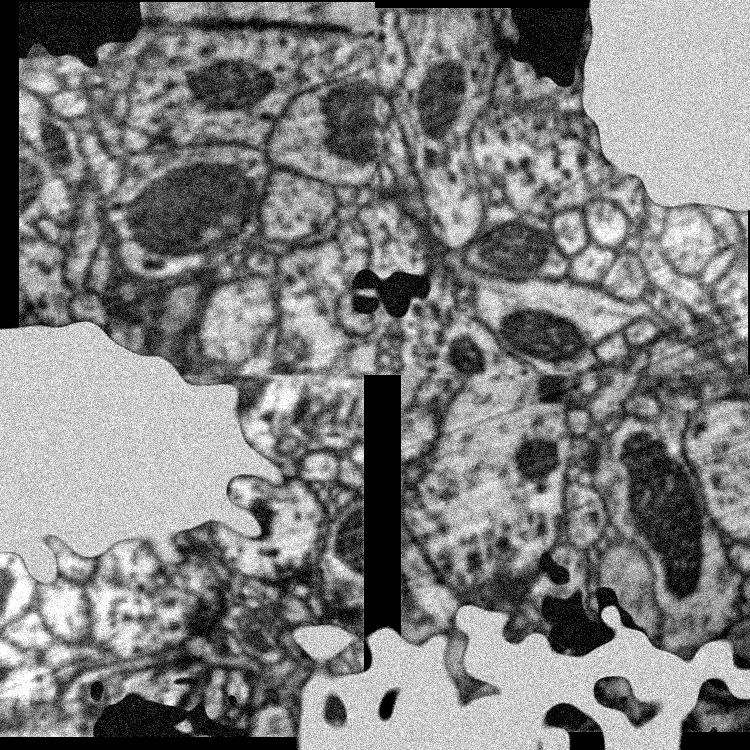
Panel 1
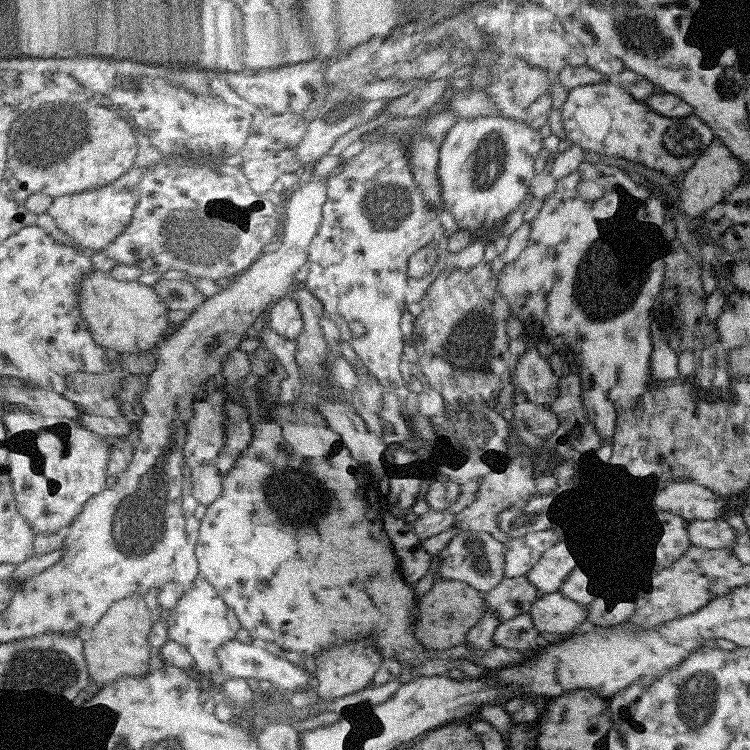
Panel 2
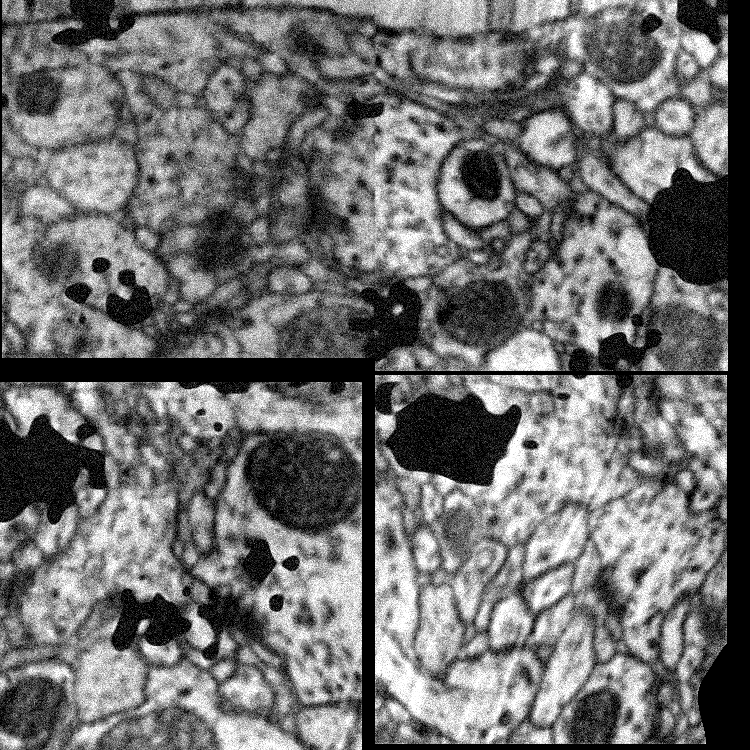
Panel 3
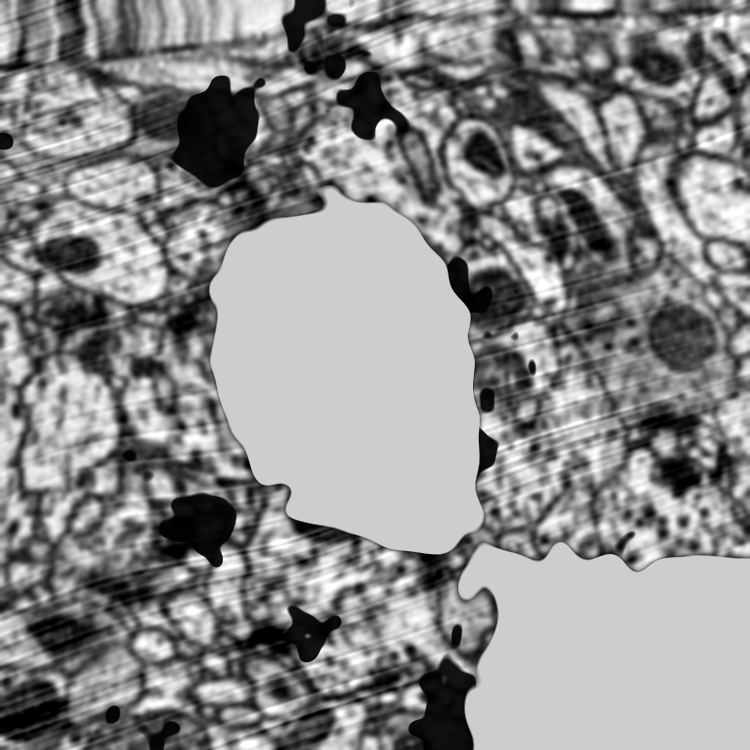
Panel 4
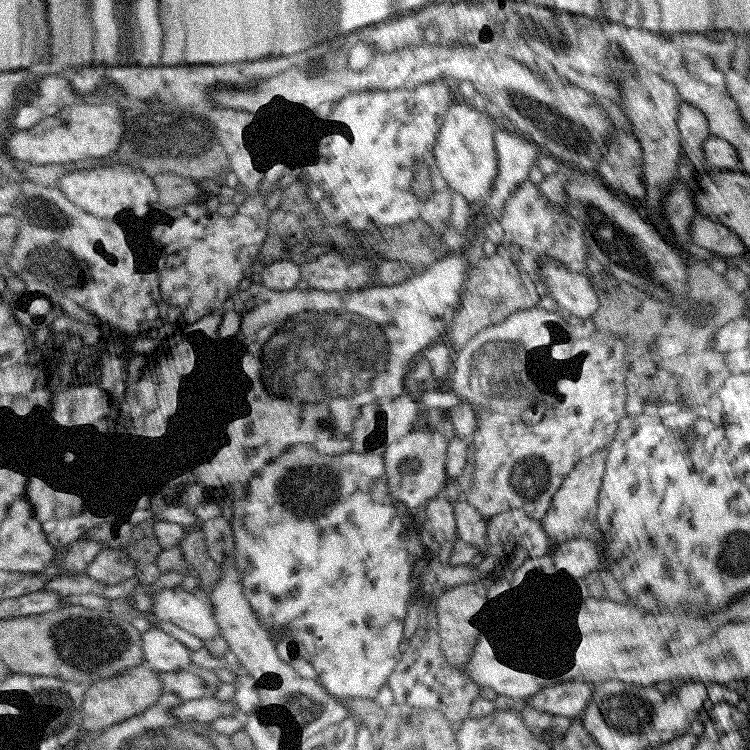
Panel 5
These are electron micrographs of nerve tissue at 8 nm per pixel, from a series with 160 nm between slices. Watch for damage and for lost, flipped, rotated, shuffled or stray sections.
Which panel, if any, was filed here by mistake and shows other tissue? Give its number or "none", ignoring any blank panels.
none

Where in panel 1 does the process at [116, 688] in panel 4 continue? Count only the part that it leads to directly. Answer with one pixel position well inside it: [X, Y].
[627, 594]

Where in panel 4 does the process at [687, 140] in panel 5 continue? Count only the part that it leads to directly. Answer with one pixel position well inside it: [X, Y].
[713, 97]

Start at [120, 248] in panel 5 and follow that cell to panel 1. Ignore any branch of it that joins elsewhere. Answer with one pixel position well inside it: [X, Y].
[237, 311]

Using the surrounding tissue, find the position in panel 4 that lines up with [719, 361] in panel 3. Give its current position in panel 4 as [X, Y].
[715, 356]

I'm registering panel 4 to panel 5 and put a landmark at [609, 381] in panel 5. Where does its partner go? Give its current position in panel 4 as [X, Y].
[601, 398]

